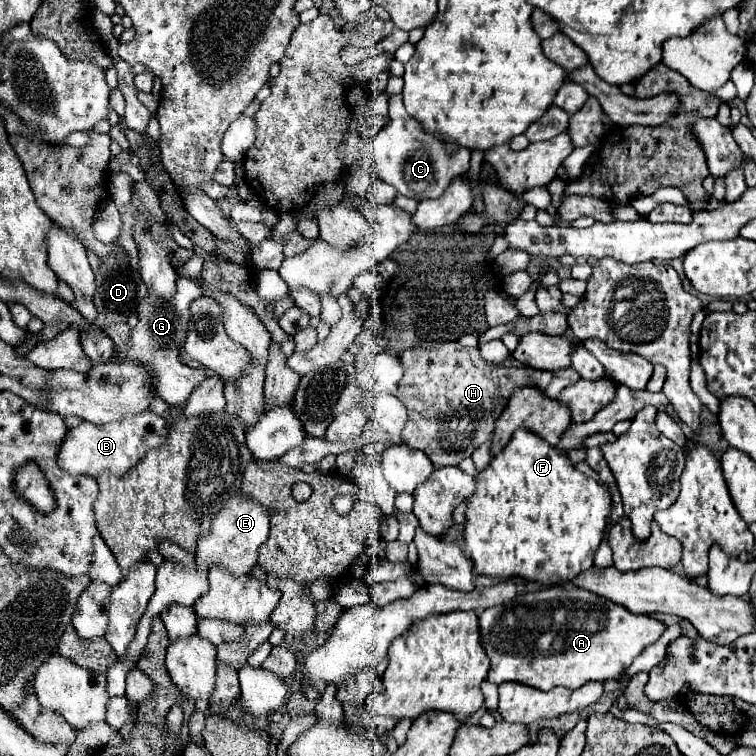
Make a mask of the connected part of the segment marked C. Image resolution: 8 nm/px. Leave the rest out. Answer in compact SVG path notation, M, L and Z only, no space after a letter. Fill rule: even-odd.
M401 95L389 97L389 117L391 117L391 123L381 133L377 133L371 143L373 177L393 185L401 195L413 197L417 201L441 197L445 189L451 185L453 177L469 169L471 155L463 147L459 147L455 155L447 155L445 143L425 133L421 125L413 117L409 117Z

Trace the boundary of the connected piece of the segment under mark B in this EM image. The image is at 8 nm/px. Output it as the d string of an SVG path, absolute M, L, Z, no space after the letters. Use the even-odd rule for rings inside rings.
M153 411L127 415L125 419L107 425L93 425L89 421L83 421L79 427L69 429L59 449L57 463L63 471L71 475L97 477L99 473L107 471L117 477L123 477L125 471L131 471L147 451L161 447L165 441L167 441L167 421Z

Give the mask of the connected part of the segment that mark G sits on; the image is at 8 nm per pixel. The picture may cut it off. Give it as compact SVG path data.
M181 277L181 279L177 279L177 293L175 293L173 301L161 303L161 301L153 301L147 297L139 305L139 323L137 323L137 327L131 329L131 345L129 345L129 349L125 349L119 355L119 359L147 363L155 373L155 379L153 379L155 395L175 407L185 405L191 391L195 387L199 387L199 383L207 377L205 369L191 369L179 361L179 345L185 341L185 335L187 335L189 303L193 299L197 299L199 295L203 295L201 287L195 281Z

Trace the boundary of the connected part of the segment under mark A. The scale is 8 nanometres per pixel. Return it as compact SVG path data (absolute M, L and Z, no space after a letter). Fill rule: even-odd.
M559 585L551 589L521 593L511 603L481 611L479 631L481 645L491 659L491 683L501 685L513 681L531 685L541 691L551 691L553 687L579 689L587 681L617 679L647 645L653 645L659 639L659 635L665 631L665 625L649 615L633 615L625 607L607 601L587 589Z

